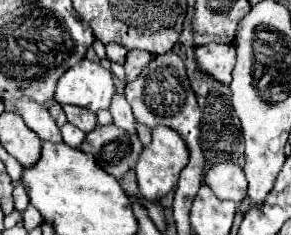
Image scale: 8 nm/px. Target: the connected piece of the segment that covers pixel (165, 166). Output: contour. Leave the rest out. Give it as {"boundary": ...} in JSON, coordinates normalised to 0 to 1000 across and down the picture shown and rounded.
{"boundary":[[[536,536],[522,553],[522,604],[509,621],[495,621],[495,638],[481,647],[481,681],[460,715],[481,826],[502,851],[550,851],[584,809],[598,809],[625,715],[646,698],[646,672],[653,672],[653,655],[646,655],[646,630],[639,630],[639,604],[625,596],[625,579],[591,545]]]}

